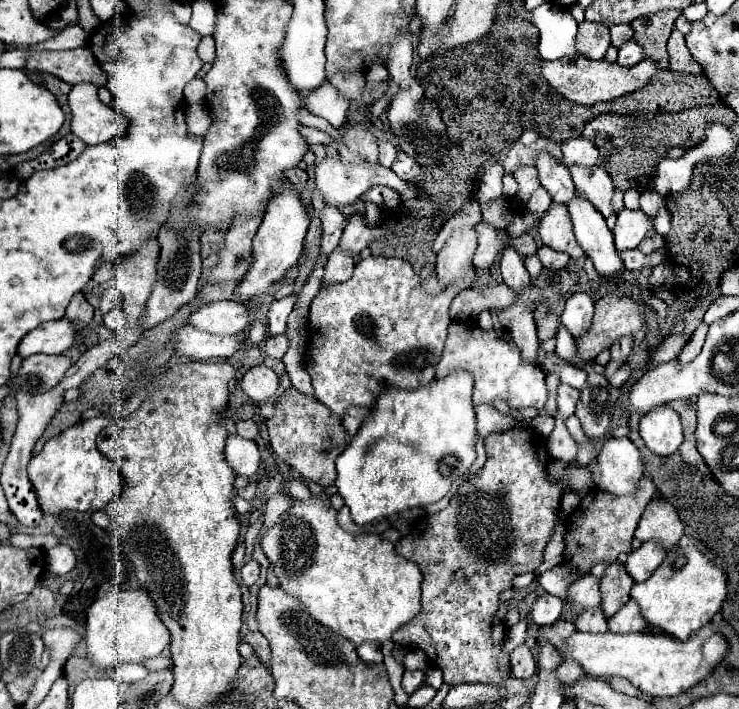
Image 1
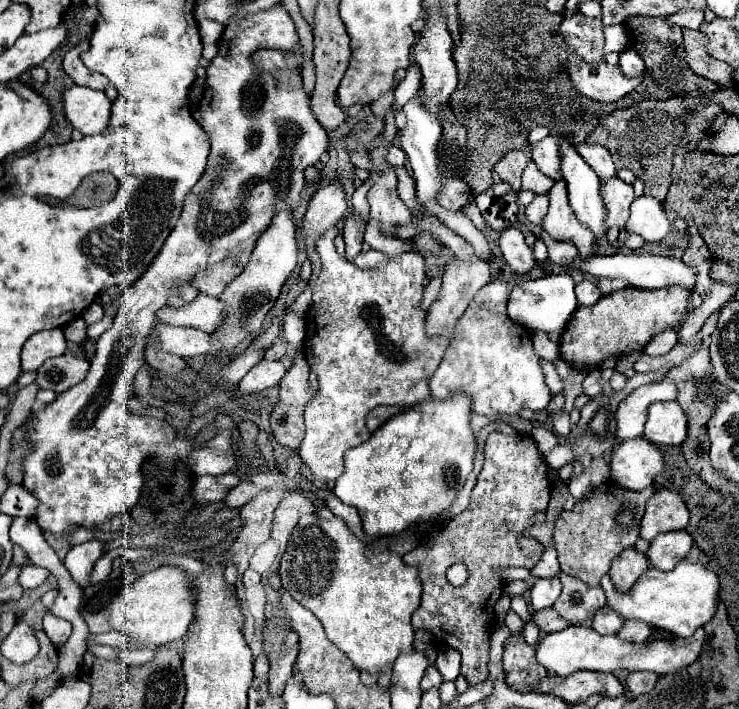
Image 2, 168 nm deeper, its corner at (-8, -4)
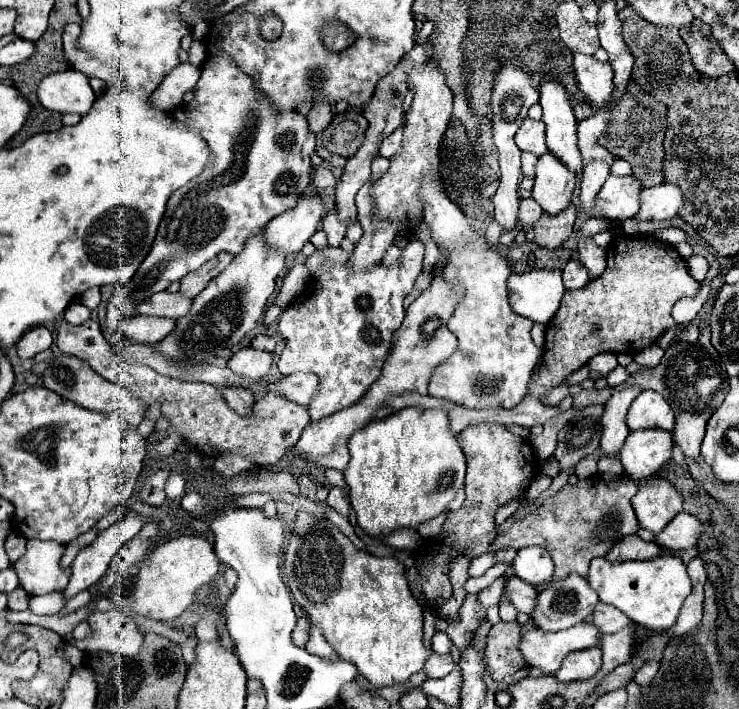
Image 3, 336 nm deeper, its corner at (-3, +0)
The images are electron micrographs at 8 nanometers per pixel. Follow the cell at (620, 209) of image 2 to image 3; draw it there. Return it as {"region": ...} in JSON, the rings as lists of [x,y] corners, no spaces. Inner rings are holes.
{"region":[[[610,174],[596,200],[600,216],[620,222],[636,216],[640,210],[640,192],[642,184],[638,178]]]}

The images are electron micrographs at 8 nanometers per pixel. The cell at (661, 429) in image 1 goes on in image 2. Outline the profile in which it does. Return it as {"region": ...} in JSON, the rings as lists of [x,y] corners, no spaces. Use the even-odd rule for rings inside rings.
{"region":[[[655,402],[649,406],[645,438],[659,446],[681,446],[687,438],[687,416],[677,402]]]}

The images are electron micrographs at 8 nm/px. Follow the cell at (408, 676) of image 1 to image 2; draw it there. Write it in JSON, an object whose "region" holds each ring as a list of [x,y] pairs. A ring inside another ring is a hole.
{"region":[[[429,666],[429,668],[425,670],[423,680],[421,680],[421,690],[427,692],[427,690],[431,690],[431,688],[439,688],[441,682],[443,682],[443,680],[441,680],[441,674],[437,672],[437,668],[435,668],[435,666]]]}

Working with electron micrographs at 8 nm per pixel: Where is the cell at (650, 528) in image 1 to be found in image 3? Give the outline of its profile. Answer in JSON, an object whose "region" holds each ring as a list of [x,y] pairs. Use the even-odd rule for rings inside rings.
{"region":[[[650,478],[638,486],[632,506],[640,526],[658,534],[682,510],[682,496],[666,478]]]}

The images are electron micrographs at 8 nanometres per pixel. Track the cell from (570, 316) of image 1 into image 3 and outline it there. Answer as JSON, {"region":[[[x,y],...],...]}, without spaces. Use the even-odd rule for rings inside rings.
{"region":[[[568,260],[562,268],[562,278],[564,278],[564,286],[568,290],[576,290],[576,288],[584,288],[584,284],[588,284],[590,276],[588,270],[576,262],[576,260]]]}

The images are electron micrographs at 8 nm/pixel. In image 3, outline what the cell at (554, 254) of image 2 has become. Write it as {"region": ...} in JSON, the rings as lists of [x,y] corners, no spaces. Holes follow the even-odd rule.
{"region":[[[570,204],[560,216],[548,216],[546,212],[538,218],[534,224],[536,232],[536,244],[542,248],[560,248],[572,234],[574,230],[574,220],[576,220],[576,208]]]}

